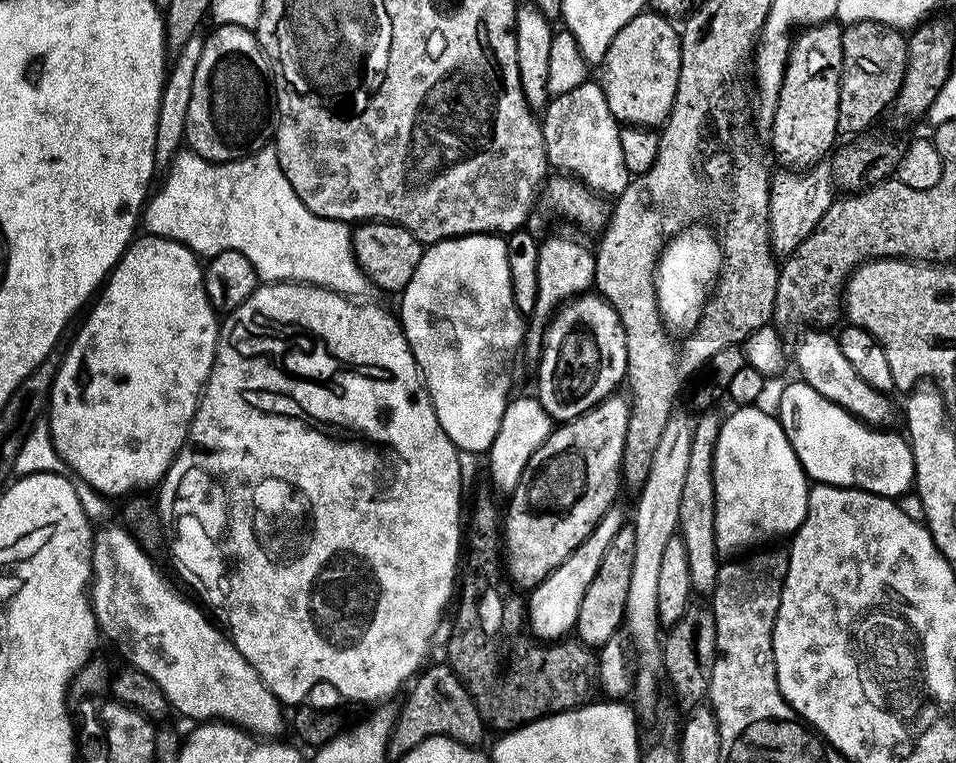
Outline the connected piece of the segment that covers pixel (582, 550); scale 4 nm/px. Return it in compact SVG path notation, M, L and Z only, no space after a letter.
M620 506L609 508L608 513L596 523L592 533L570 554L570 558L566 558L566 562L560 564L544 581L531 589L526 602L526 618L531 633L537 639L554 642L567 637L575 629L578 608L587 587L597 574L602 554L606 554L606 546L610 546L614 534L618 534L618 530L625 527L625 524L626 512L624 516Z

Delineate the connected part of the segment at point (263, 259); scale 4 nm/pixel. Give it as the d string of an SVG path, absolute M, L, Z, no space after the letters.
M275 147L258 150L243 160L229 160L227 164L203 160L197 152L181 150L168 165L166 175L164 185L160 189L157 187L144 205L142 228L147 235L176 240L200 258L211 258L222 250L238 250L238 254L246 254L246 258L250 258L257 277L264 282L313 284L329 288L339 296L367 297L364 295L370 291L368 275L356 261L349 225L341 220L315 216L304 205L302 198L294 194L294 186L290 186L286 174L282 174Z

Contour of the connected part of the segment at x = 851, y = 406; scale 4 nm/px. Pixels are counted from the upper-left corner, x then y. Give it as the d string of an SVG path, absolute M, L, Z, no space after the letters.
M814 328L806 331L796 348L796 366L799 377L808 386L811 386L826 398L832 404L837 404L840 408L845 408L850 415L855 416L857 420L863 420L869 426L884 426L888 419L892 416L892 404L888 401L889 397L885 393L874 390L862 378L858 378L858 370L854 370L854 366L850 366L850 358L846 358L846 354L842 354L839 339L829 331Z

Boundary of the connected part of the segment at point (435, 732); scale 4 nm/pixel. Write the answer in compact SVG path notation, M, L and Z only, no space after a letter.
M440 662L431 668L425 667L411 681L407 689L408 697L404 700L400 712L395 713L392 725L391 743L411 746L421 744L431 736L449 736L463 744L479 745L484 736L486 725L474 698L468 693L467 686L460 681L456 671L449 668L447 663Z

